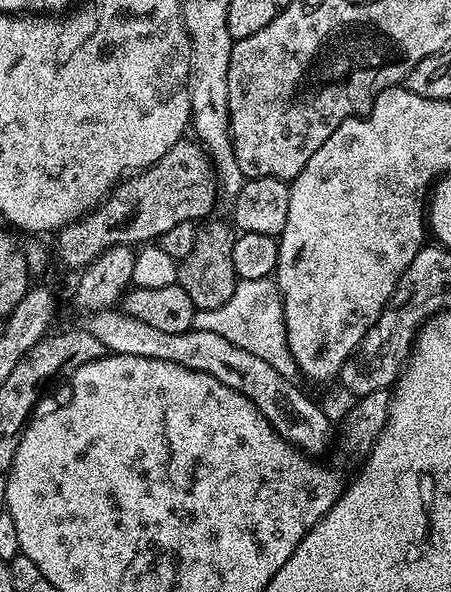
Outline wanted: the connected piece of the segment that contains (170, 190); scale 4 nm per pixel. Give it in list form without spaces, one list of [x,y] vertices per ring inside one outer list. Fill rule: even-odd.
[[[185,137],[174,144],[153,167],[145,167],[143,171],[129,174],[104,196],[97,207],[55,232],[56,259],[64,267],[83,269],[89,267],[102,252],[111,247],[151,244],[159,240],[160,235],[166,233],[166,229],[171,229],[173,225],[178,225],[182,221],[207,220],[211,216],[208,214],[211,213],[212,206],[216,203],[216,195],[218,196],[216,171],[212,168],[208,152],[200,146],[199,142]]]

